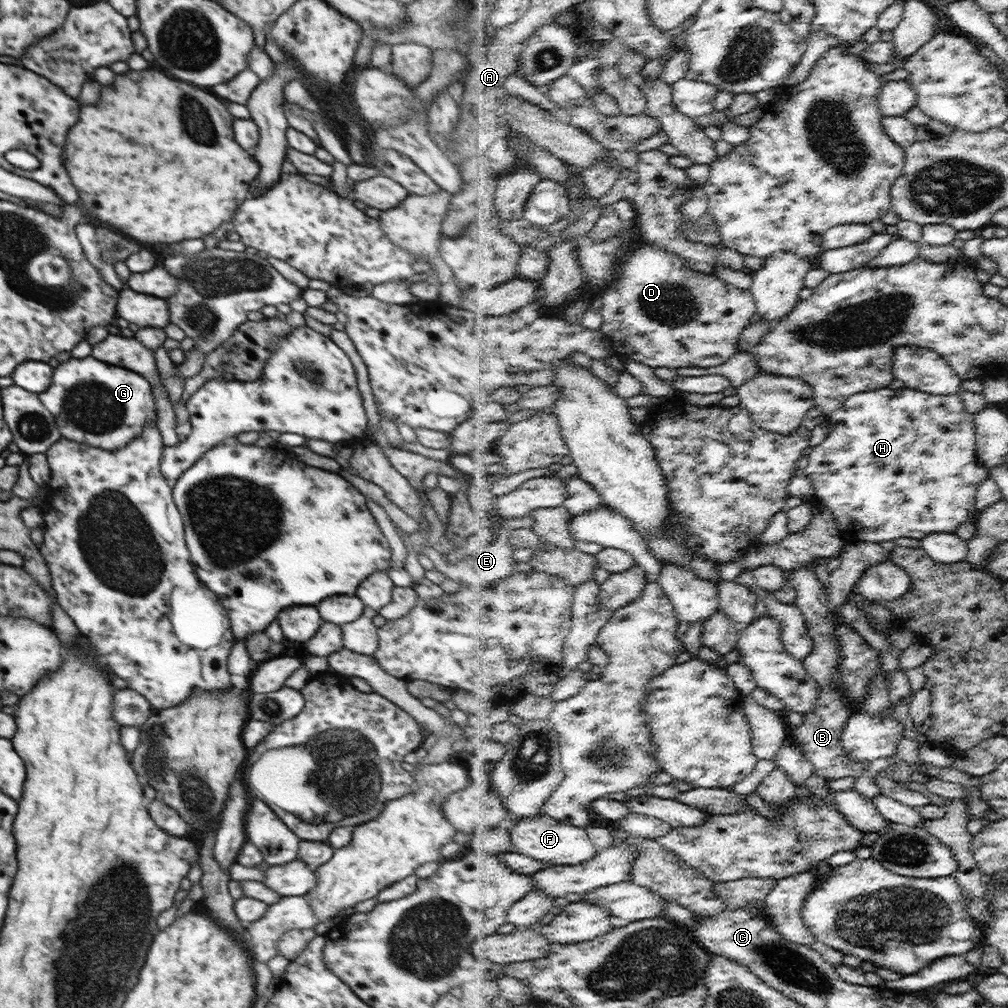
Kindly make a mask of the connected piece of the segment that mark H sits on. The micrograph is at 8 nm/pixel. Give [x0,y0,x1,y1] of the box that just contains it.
[803,387,989,543]

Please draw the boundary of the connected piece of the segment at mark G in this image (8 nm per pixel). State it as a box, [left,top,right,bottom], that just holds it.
[38,355,158,452]

